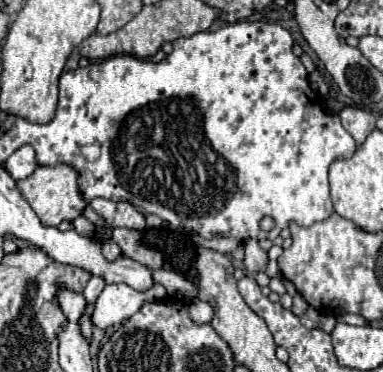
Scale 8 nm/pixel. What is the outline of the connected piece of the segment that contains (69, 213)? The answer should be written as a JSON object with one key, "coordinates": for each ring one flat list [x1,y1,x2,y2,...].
{"coordinates":[[54,165,54,167,38,167,28,179,22,179,16,183,18,189,22,189,22,195,30,203,30,207,36,211,40,221,50,227,58,227,62,221,74,221,80,217,86,209,86,199,80,193,78,187,78,171,70,165]]}

